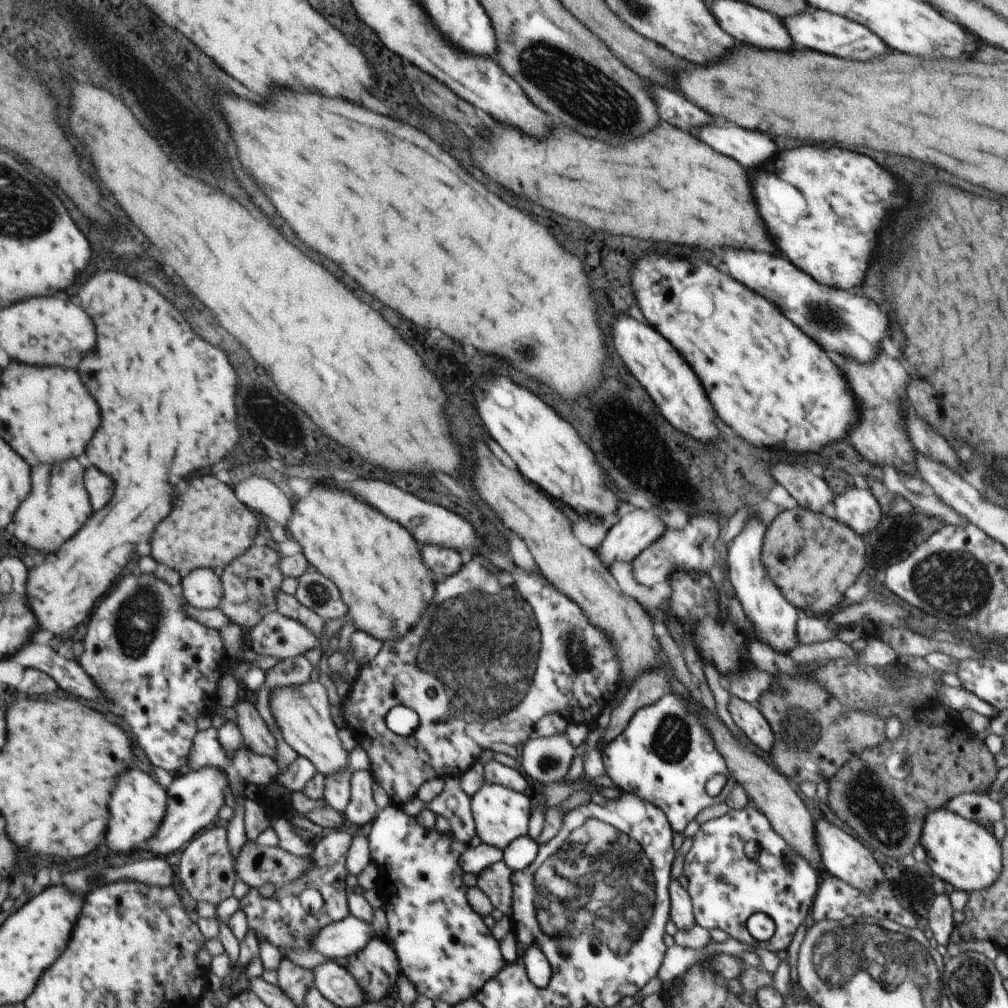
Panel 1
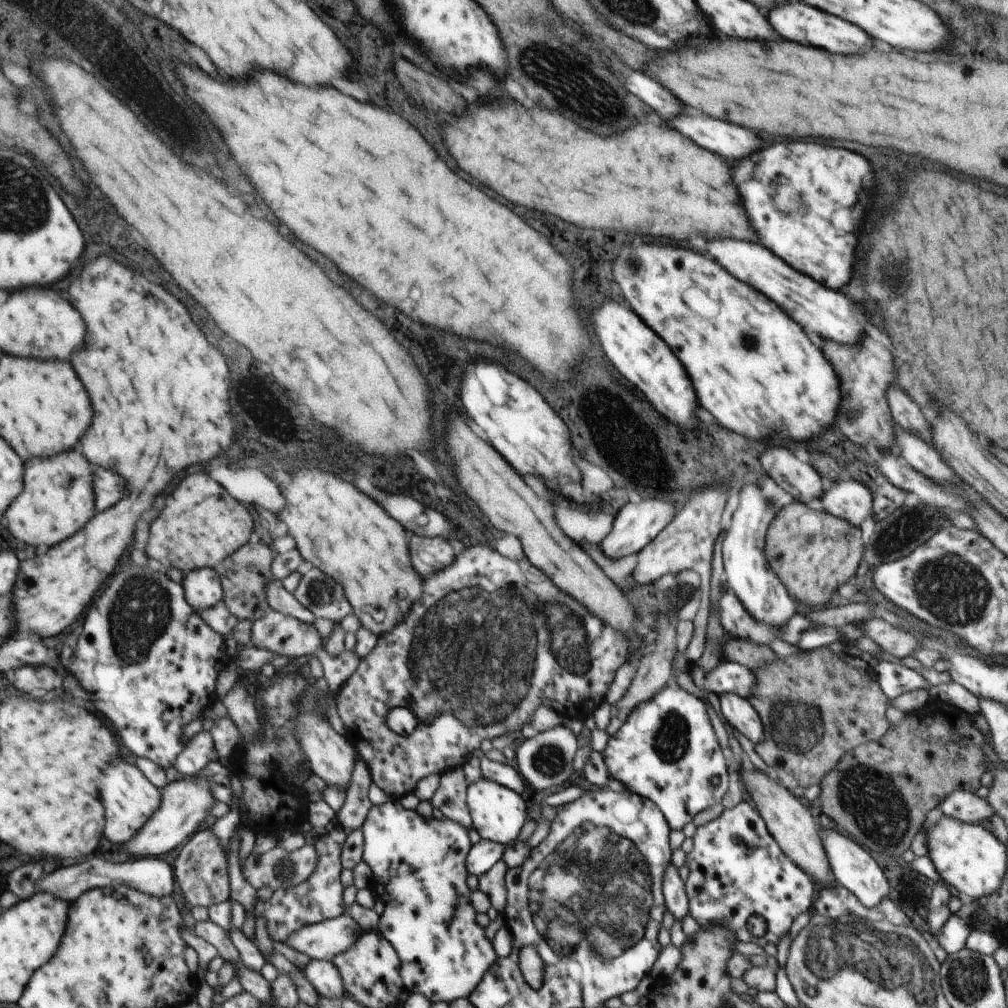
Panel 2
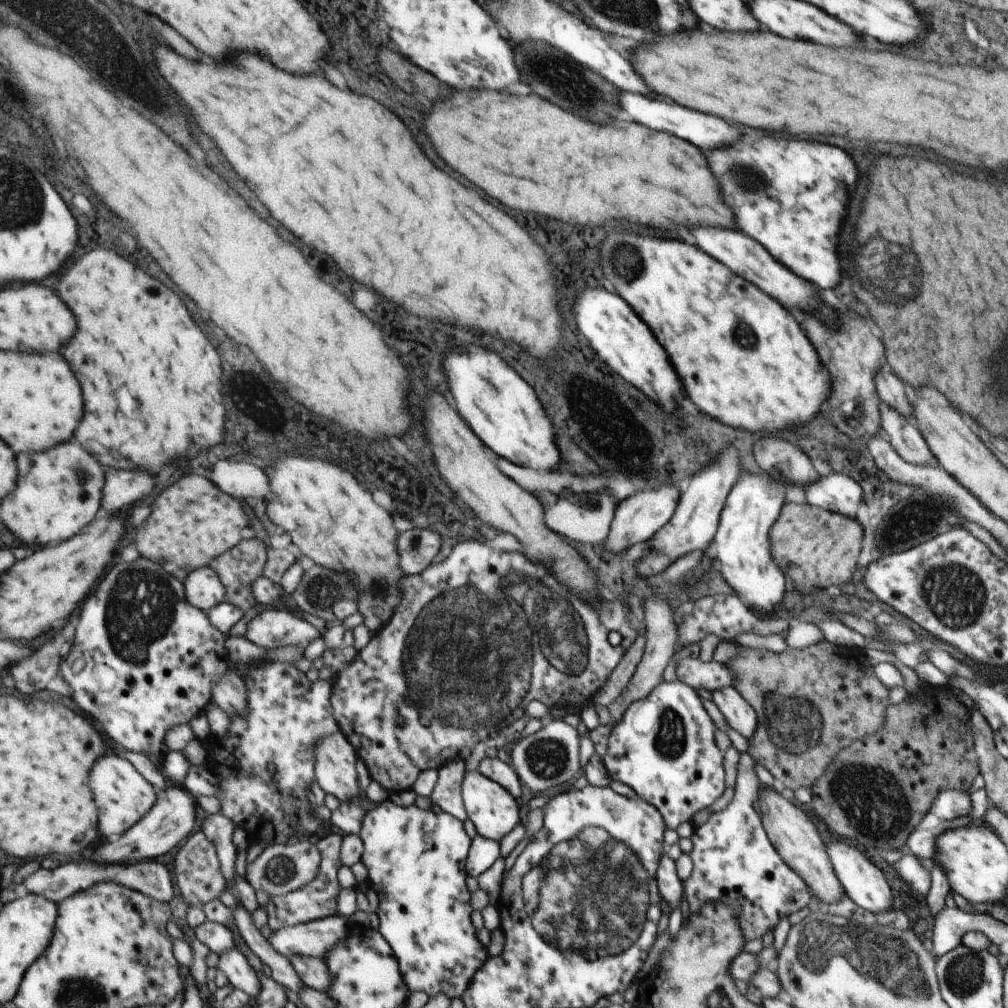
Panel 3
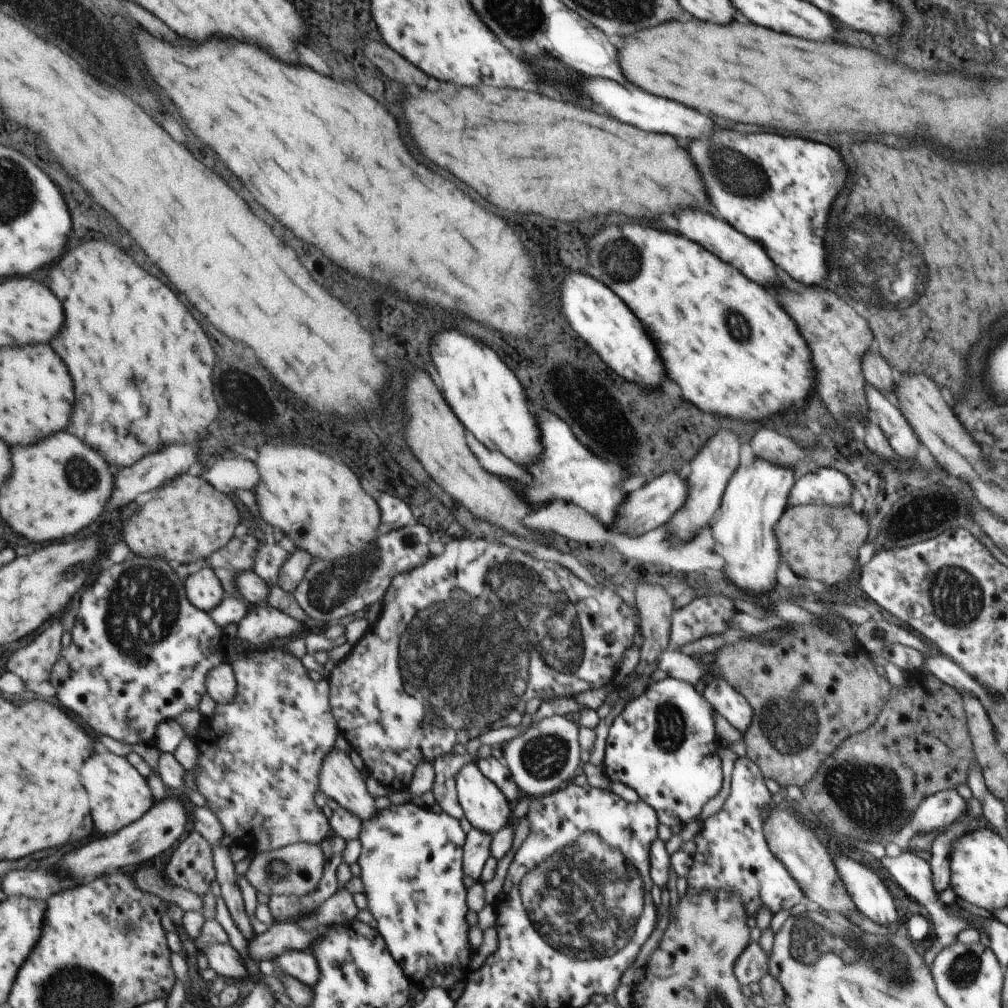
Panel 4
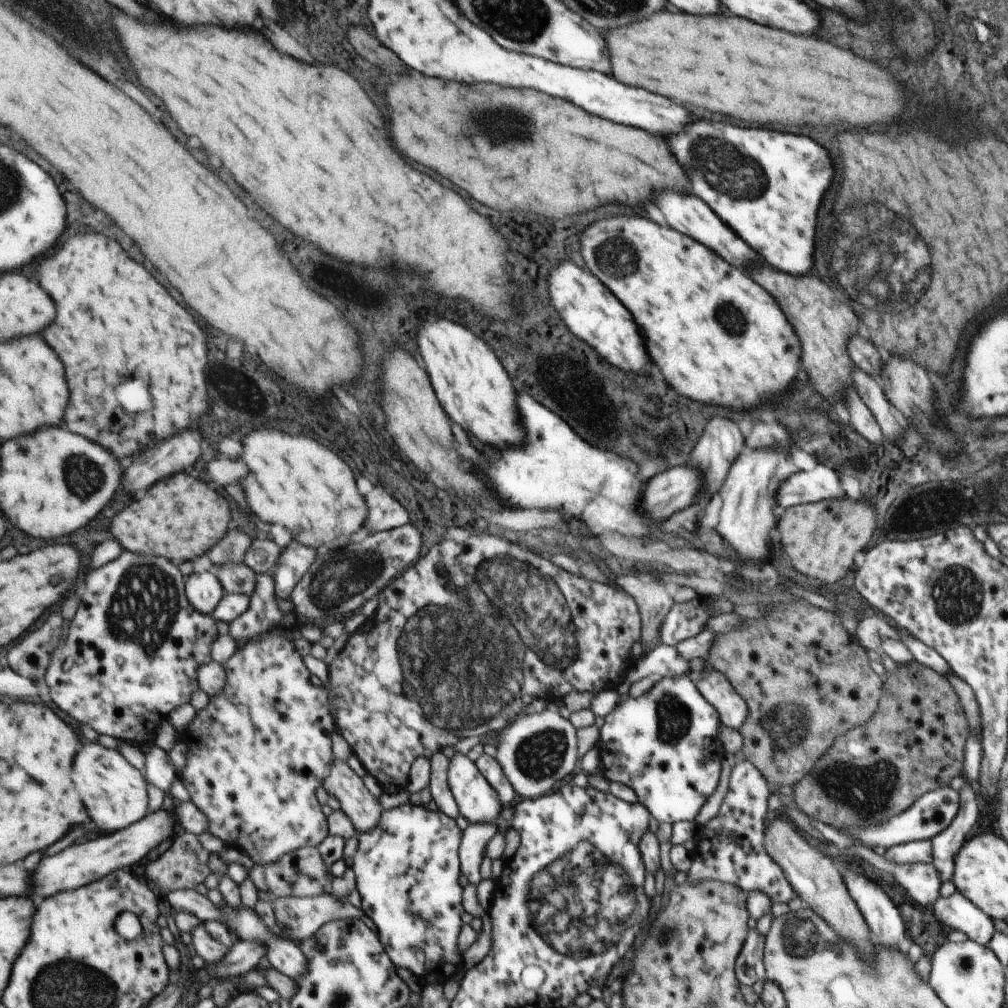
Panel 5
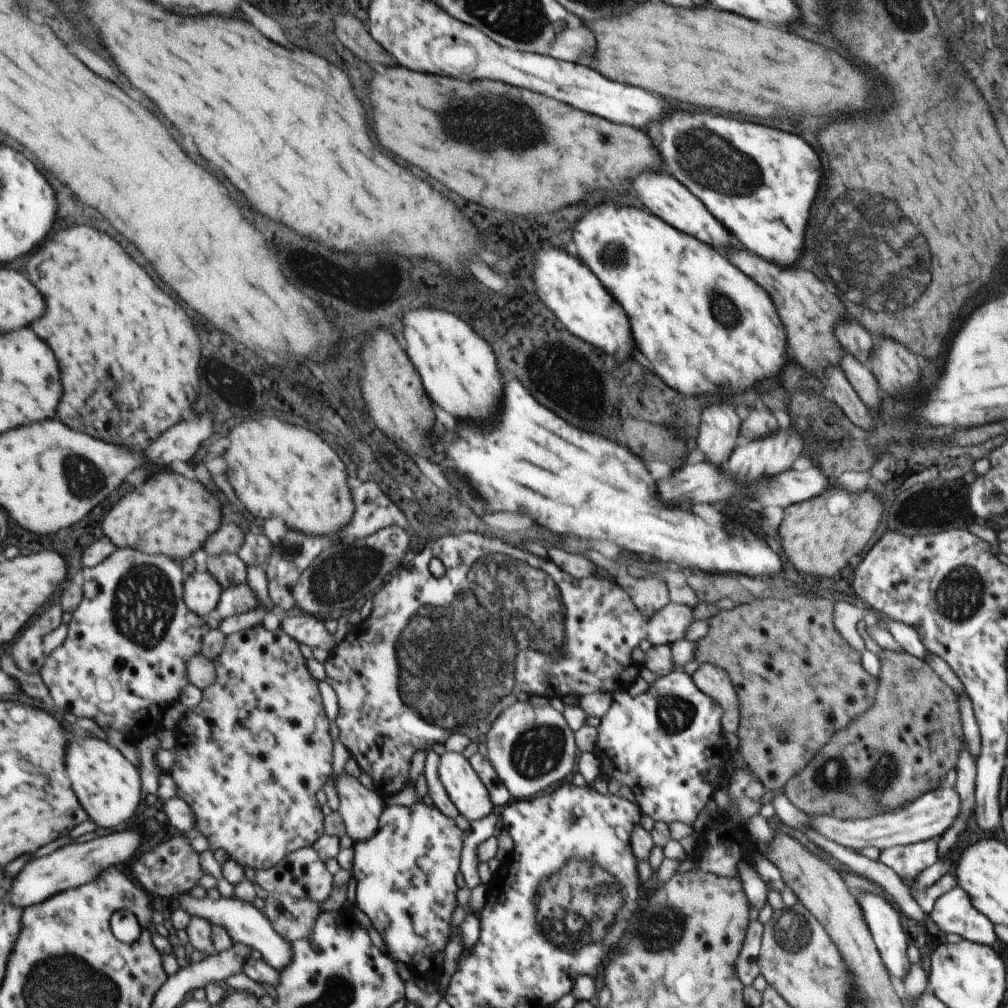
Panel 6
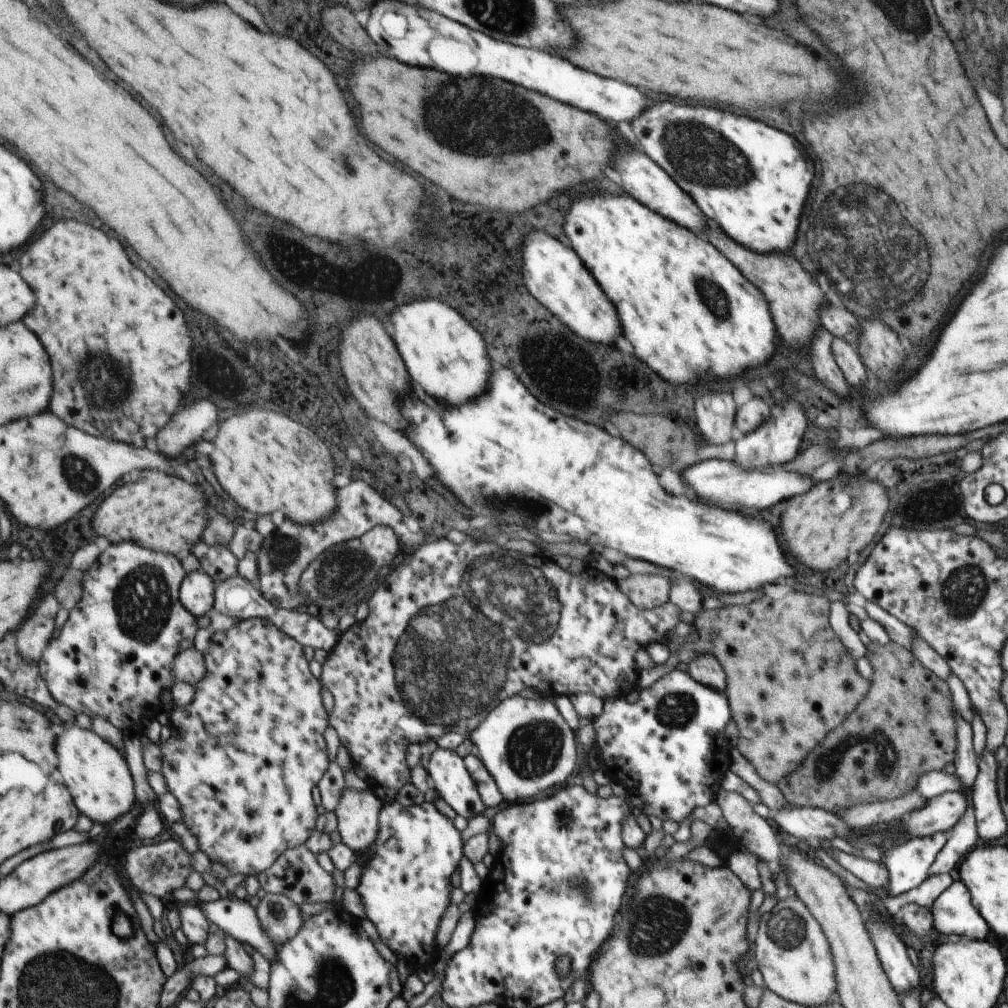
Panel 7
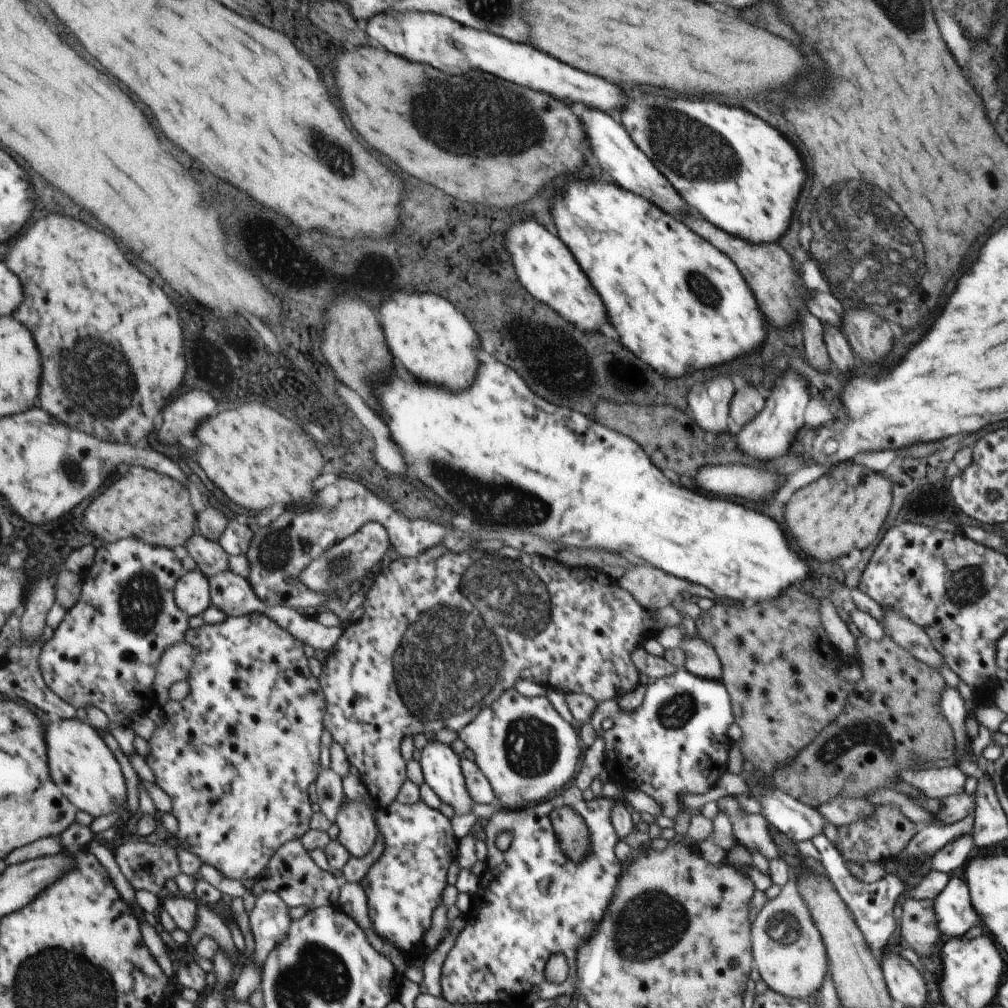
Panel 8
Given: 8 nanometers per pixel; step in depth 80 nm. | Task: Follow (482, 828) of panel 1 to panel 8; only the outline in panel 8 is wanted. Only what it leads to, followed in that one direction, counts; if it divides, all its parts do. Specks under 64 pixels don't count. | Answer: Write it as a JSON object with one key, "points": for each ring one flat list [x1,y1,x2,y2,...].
{"points":[[429,737,426,745,420,750,421,759,418,761,422,772,422,777,427,786,438,796,441,803,448,804,455,813,468,815,471,813,473,799,465,786,463,769,459,768,457,756,451,752,449,746,437,744]]}

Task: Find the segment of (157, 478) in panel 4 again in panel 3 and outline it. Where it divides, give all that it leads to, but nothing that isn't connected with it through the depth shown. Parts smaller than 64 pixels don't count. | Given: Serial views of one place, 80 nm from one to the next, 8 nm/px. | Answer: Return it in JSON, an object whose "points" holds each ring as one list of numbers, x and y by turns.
{"points":[[109,468,105,472,105,492,103,492,103,508,113,512,115,508,121,510,131,502,137,502,145,494,153,492,157,478,145,472,125,472]]}

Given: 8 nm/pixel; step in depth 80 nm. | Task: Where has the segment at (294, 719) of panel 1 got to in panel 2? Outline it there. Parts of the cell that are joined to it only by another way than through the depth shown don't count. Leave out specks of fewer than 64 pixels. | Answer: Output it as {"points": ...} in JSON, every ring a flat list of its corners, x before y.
{"points":[[323,676,316,679,312,687,308,688,307,698,303,700,304,708,296,714,296,737,300,742,301,750,308,757,312,772,321,777,327,786,338,786,347,789,355,770,354,745,346,734,335,732,327,718,320,715,315,705,329,694,329,684]]}

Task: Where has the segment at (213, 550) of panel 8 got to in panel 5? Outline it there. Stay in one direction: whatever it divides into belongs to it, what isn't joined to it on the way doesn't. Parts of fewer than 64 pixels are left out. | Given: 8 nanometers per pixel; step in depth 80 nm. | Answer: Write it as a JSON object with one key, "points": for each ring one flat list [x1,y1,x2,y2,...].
{"points":[[225,563,221,567,213,566,227,594,237,593,252,598,257,586,258,574,246,563]]}

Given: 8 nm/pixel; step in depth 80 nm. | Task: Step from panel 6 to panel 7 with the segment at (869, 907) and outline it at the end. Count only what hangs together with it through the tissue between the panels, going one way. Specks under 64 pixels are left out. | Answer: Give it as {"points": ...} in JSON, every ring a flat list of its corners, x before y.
{"points":[[877,911,865,919,877,958,883,965,886,977,898,994,898,998,900,994,913,987,919,989,918,968,910,963,906,946,893,931,893,926,884,923]]}

